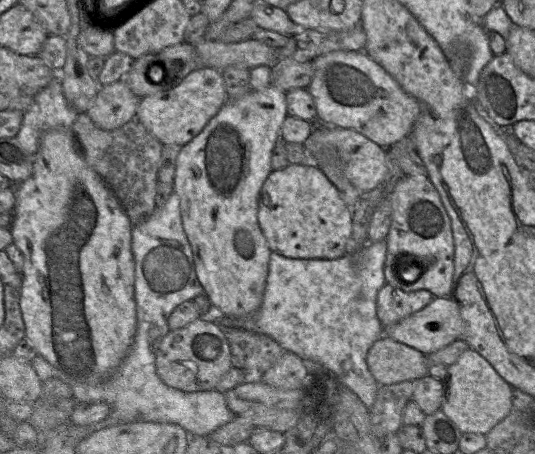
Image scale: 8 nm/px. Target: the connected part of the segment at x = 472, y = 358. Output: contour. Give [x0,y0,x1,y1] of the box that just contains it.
[441,349,513,435]

